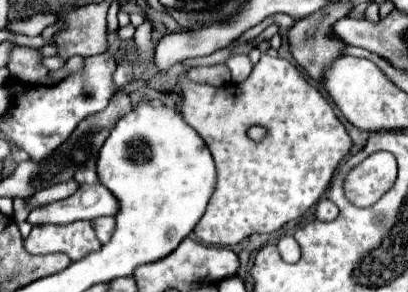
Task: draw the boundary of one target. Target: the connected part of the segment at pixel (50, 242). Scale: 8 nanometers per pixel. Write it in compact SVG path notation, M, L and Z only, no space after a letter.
M75 221L69 225L37 225L27 237L27 251L33 255L67 253L71 261L97 251L101 243L95 237L93 221Z

